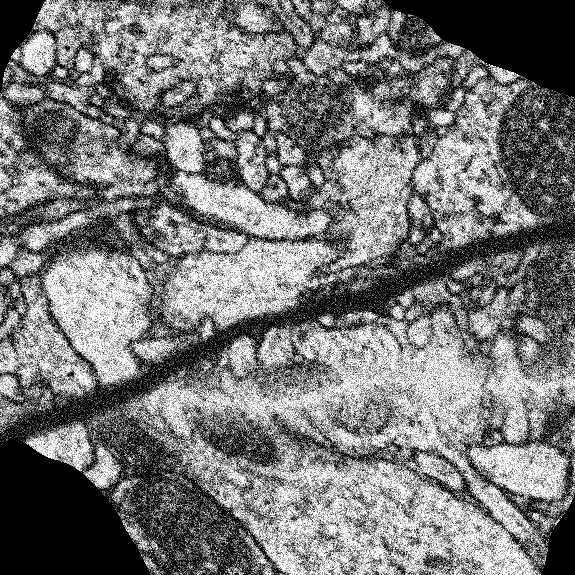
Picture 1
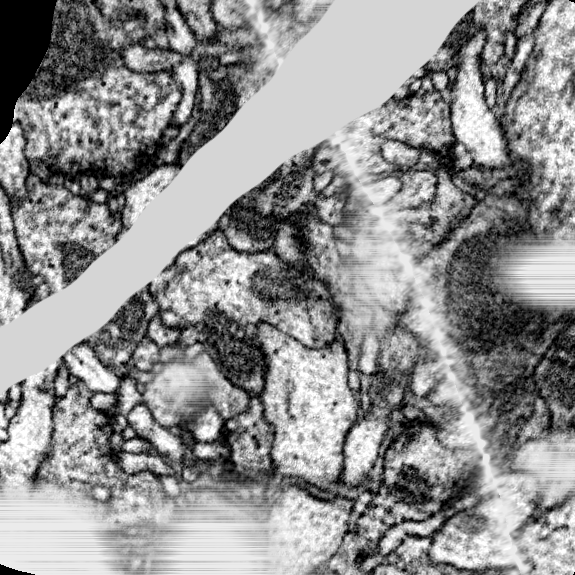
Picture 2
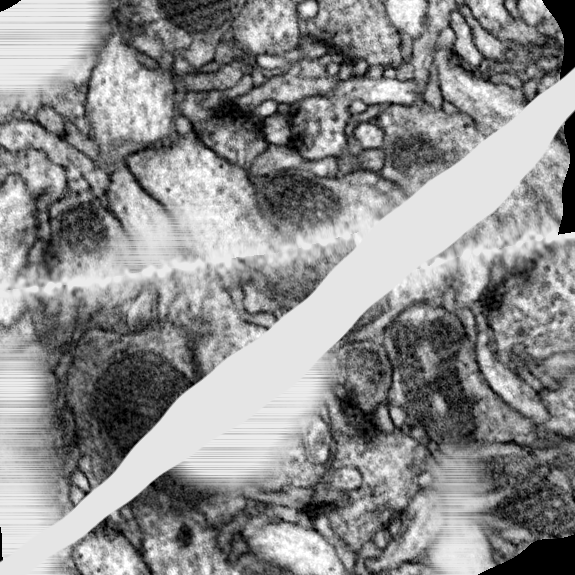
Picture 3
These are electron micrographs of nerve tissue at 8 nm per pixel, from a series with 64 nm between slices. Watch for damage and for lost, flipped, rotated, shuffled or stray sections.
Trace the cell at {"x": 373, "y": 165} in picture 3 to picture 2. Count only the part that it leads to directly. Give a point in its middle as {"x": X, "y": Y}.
{"x": 162, "y": 334}

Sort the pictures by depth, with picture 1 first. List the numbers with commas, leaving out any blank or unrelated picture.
1, 2, 3

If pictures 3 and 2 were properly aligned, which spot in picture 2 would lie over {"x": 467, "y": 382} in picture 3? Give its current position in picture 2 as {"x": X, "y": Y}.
{"x": 211, "y": 106}

